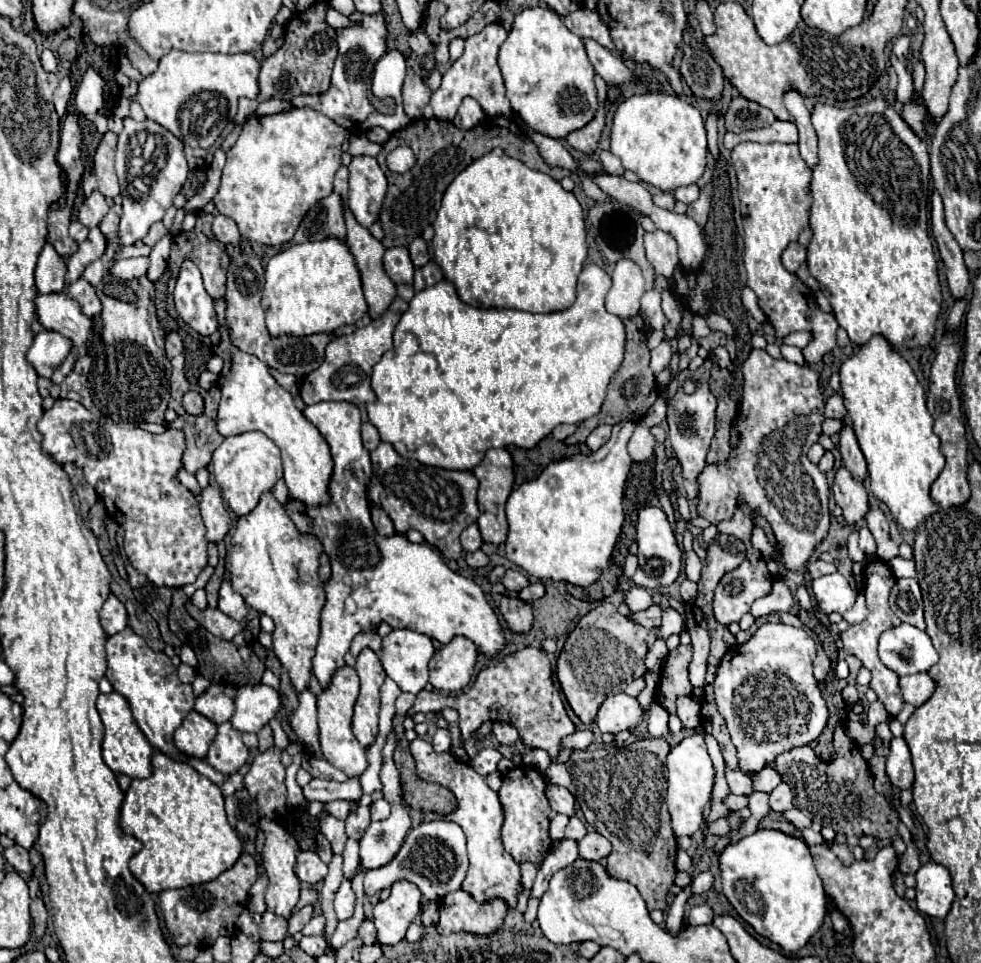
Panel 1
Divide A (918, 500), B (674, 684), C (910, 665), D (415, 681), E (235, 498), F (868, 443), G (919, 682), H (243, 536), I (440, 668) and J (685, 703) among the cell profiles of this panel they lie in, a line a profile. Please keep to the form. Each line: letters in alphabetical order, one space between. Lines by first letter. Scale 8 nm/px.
A F
B
C
D
E
G
H
I
J

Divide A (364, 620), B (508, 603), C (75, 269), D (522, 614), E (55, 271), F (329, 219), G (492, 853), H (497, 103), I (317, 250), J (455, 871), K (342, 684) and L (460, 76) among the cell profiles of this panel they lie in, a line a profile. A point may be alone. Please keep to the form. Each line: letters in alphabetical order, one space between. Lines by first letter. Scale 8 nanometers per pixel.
A
B D
C
E
F
G
H L
I
J
K

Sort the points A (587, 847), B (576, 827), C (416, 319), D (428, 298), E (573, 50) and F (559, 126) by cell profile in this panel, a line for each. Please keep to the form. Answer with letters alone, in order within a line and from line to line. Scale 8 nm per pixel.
A
B
C D
E F

